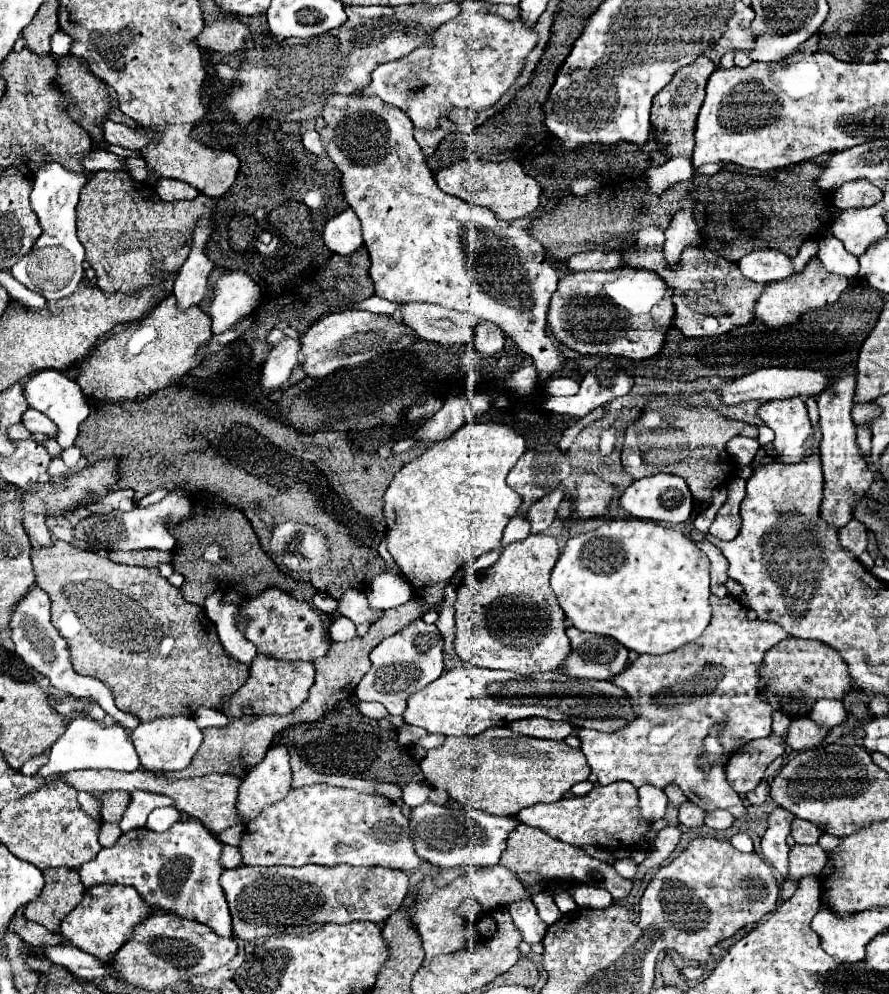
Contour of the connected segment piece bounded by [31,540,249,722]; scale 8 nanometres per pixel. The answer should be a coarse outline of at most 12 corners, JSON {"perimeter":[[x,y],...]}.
{"perimeter":[[55,540],[35,584],[77,674],[141,722],[249,678],[157,568]]}

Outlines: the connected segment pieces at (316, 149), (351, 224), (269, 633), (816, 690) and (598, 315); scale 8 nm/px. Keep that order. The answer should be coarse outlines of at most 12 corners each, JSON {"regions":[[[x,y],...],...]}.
{"regions":[[[315,130],[302,135],[302,143],[315,156],[326,153]],[[347,208],[323,228],[331,252],[349,256],[363,246],[357,214]],[[279,588],[243,606],[245,636],[281,660],[323,656],[317,612]],[[787,638],[763,658],[759,692],[843,700],[851,676],[825,642]],[[649,270],[567,272],[547,324],[579,354],[655,356],[671,288]]]}

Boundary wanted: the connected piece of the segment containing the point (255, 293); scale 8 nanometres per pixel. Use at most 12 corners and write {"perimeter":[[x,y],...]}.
{"perimeter":[[223,270],[207,304],[221,334],[261,300],[243,270]]}

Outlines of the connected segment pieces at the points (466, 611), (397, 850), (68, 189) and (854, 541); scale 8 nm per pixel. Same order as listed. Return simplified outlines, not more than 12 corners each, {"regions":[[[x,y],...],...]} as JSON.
{"regions":[[[529,534],[469,574],[455,652],[517,674],[563,666],[557,540]],[[329,784],[243,832],[245,866],[415,870],[401,808]],[[57,162],[33,176],[41,236],[11,268],[47,302],[83,278],[75,206],[87,174]],[[851,520],[839,530],[841,546],[857,558],[867,548],[865,524]]]}

